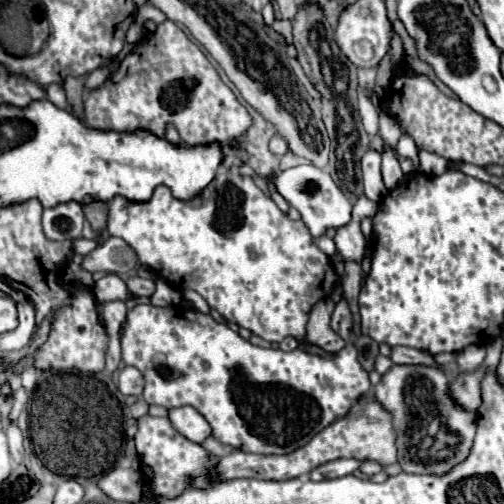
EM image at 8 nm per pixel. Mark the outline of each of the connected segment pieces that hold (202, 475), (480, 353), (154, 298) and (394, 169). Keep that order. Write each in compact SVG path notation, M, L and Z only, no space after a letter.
M143 416L137 420L137 434L135 434L135 446L141 462L151 468L151 494L153 498L177 498L187 488L203 488L211 486L215 482L213 470L219 464L219 458L209 454L201 444L195 444L181 436L169 422L169 418L155 418L155 416Z
M477 344L468 346L457 354L457 366L463 372L471 372L473 368L477 368L479 364L482 364L485 356L486 349L484 346Z
M158 278L156 280L156 290L150 297L150 302L154 306L179 305L182 301L182 294L179 290L167 284L165 280Z
M385 144L383 148L383 162L381 162L381 174L383 174L383 182L387 190L393 190L401 180L403 180L403 172L399 168L399 160L397 154L391 146Z

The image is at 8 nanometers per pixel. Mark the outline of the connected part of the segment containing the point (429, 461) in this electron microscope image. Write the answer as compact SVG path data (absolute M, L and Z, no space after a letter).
M393 364L375 386L375 398L393 414L397 430L399 464L411 474L445 474L457 462L463 462L475 438L477 416L455 406L447 396L449 378L435 366L399 366Z

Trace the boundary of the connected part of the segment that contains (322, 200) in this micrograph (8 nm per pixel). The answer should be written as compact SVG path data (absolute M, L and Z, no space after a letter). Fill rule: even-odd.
M299 164L281 172L273 172L267 176L269 182L273 182L275 190L301 214L301 220L309 228L313 238L319 238L325 234L327 228L341 228L351 220L351 202L345 198L345 194L337 188L329 172L323 168L317 168L315 164Z

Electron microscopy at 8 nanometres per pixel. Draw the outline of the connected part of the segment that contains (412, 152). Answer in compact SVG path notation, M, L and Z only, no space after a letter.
M401 134L401 138L399 138L399 142L397 142L397 152L401 154L401 156L407 156L407 152L409 152L409 156L411 156L411 160L413 160L413 164L415 164L415 170L419 168L419 160L417 160L417 150L415 150L415 144L413 144L413 140L409 138L409 134Z

